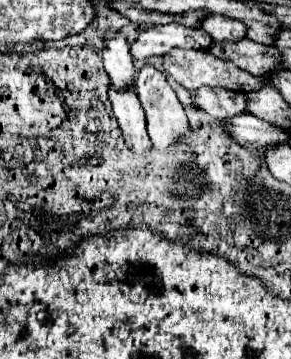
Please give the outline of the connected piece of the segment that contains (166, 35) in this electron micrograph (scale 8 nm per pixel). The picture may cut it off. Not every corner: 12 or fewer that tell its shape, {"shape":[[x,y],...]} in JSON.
{"shape":[[180,23],[156,25],[132,43],[132,57],[174,47],[206,51],[210,35]]}

